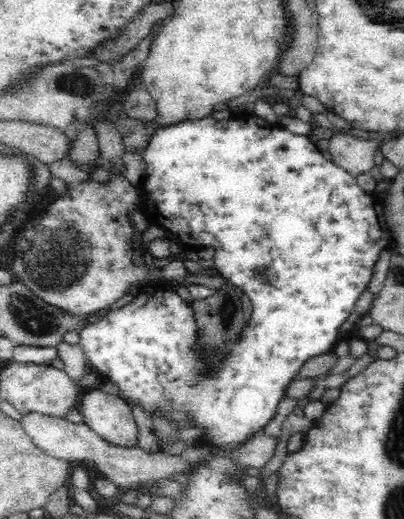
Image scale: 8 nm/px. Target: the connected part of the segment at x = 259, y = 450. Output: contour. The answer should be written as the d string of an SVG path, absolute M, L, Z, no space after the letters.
M258 432L257 437L243 443L239 451L231 451L231 459L235 459L235 463L239 463L241 467L247 467L247 469L251 467L251 469L261 471L265 463L273 457L276 444L277 440L265 436L263 432Z

